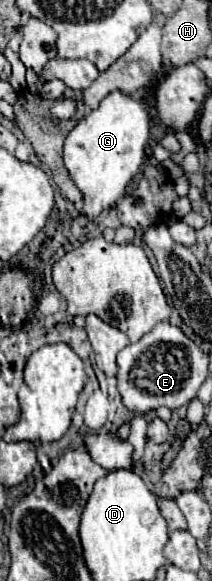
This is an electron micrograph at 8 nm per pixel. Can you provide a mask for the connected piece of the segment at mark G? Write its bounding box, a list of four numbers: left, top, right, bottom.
[64,91,150,219]

